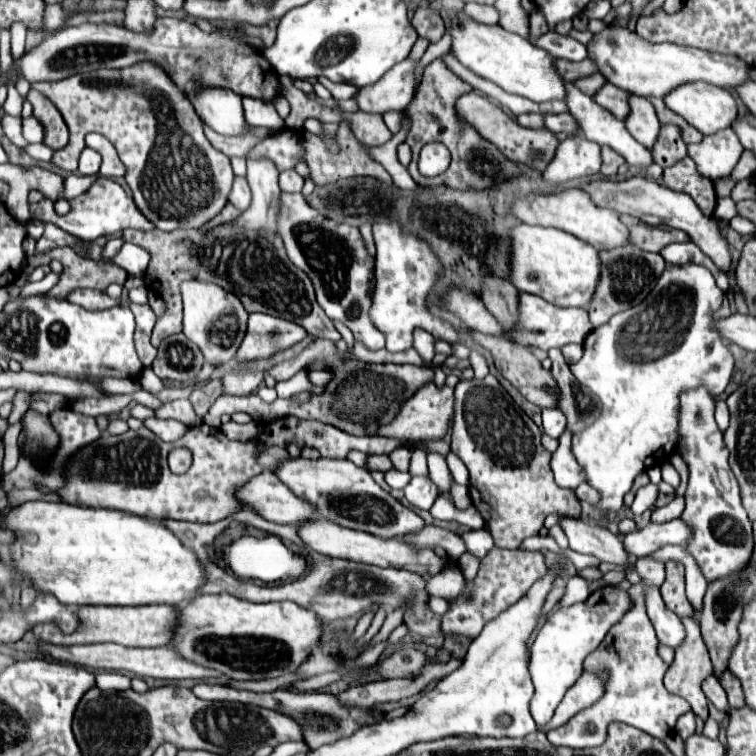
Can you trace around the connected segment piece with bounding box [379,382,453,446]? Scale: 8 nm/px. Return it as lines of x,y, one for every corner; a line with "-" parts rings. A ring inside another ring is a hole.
431,382
431,384
423,386
421,390
417,390
417,394
403,406
401,414
397,414
397,418
391,424
379,428
379,434
381,436
395,436
403,442
403,446
409,446
409,444
413,446
423,440
443,438
449,430
451,418
453,418
453,390
447,386
437,388

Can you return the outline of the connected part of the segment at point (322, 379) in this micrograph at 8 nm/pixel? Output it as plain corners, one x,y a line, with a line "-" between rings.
310,370
308,379
315,386
324,386
333,379
333,374
326,370

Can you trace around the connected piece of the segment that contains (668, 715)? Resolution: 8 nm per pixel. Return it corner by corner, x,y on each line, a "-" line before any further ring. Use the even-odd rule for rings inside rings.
643,582
629,588
629,598
633,606
625,612
621,622
617,622
609,630
607,640
603,640
601,646
595,652
591,652
585,660
585,668
609,670
605,696
599,702
595,702
591,708
577,712
561,728
549,730
547,738
553,746
569,746
569,748
601,746
605,742
605,730
609,722
625,722
655,738
665,738
667,734
673,732
675,720
681,714
691,710
689,702
685,702
681,696
671,694
663,686
663,674
667,670
667,664
657,654
657,636
645,614
-
615,654
617,654
617,660
615,660

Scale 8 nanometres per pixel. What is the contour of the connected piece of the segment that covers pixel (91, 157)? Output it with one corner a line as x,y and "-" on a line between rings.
85,148
79,158
79,174
97,174
101,166
101,154
97,154
93,148

